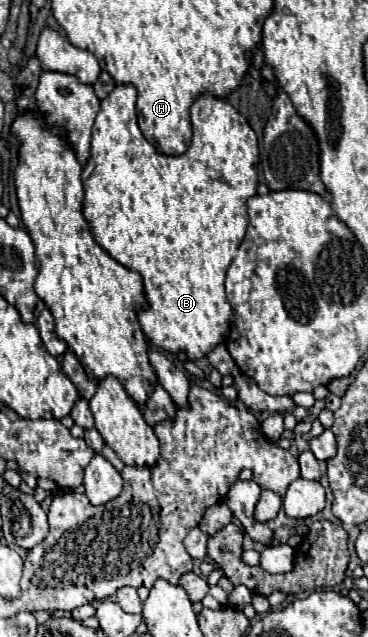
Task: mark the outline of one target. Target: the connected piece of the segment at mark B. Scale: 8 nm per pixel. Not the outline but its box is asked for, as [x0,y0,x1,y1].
[82,84,258,360]

